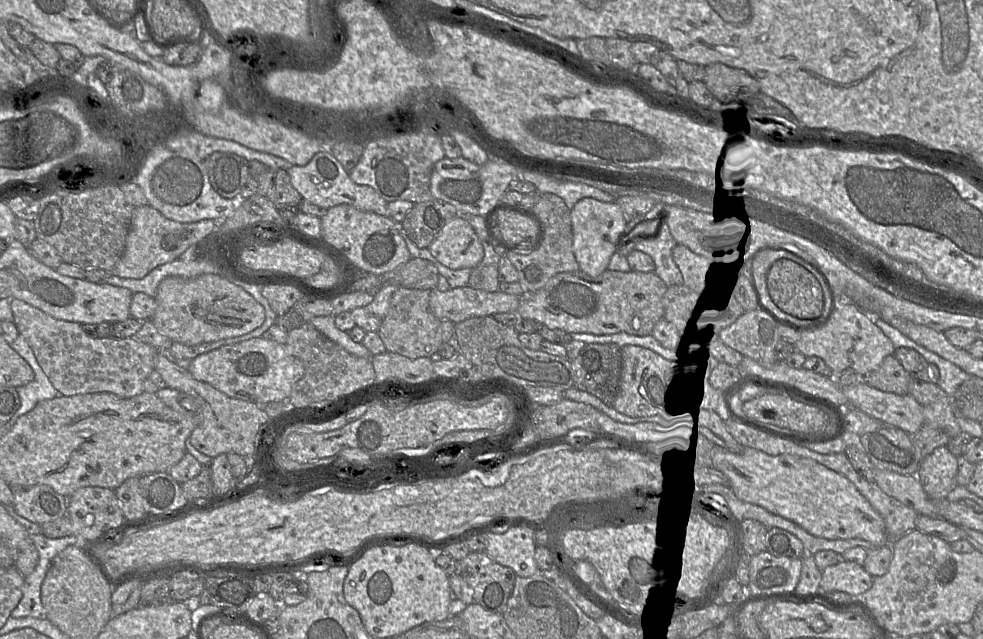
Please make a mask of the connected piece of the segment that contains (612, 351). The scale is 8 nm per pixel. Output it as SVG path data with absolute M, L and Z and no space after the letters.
M615 343L586 344L577 357L571 360L574 387L588 392L607 406L614 407L614 401L620 391L622 377L622 348Z

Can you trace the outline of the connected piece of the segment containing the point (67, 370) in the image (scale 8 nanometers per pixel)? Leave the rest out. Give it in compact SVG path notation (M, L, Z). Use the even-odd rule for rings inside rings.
M13 298L10 301L14 323L25 338L41 368L60 394L111 392L130 398L144 392L143 383L155 370L159 350L135 337L97 338L87 334L77 322L56 319L42 310Z

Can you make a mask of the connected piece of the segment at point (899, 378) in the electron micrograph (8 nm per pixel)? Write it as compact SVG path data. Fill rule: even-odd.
M894 355L887 356L875 371L862 378L870 386L897 395L908 394L911 375Z

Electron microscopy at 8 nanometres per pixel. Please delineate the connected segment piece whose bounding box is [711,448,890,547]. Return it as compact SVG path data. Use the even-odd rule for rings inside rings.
M744 448L741 453L712 449L711 466L725 477L726 484L740 500L788 519L816 537L829 540L858 538L868 541L873 547L890 544L883 518L854 484L815 460L796 455L771 456L752 448Z

